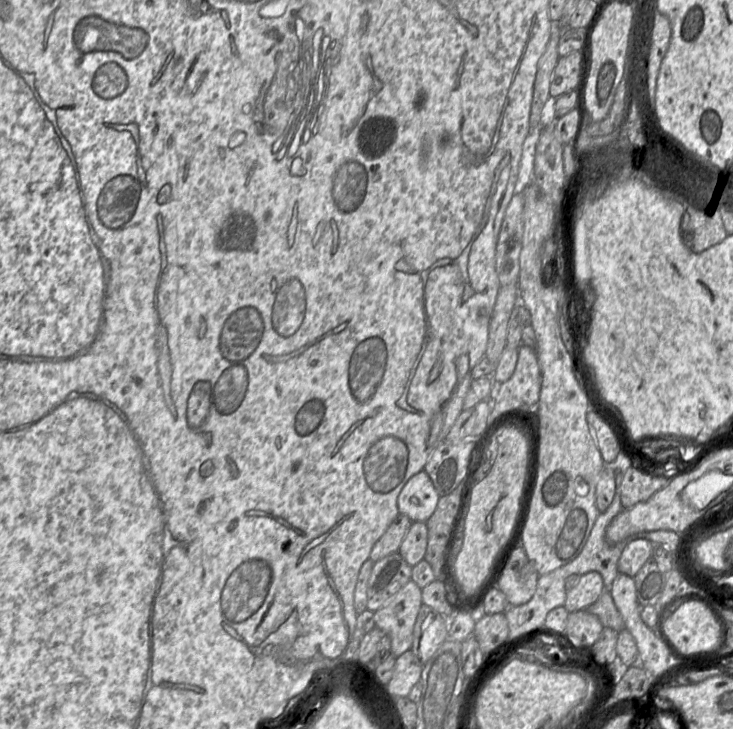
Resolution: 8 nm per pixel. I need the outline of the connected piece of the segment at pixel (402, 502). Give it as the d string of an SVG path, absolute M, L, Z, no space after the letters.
M422 470L401 490L397 498L398 510L412 522L426 522L435 511L439 498L429 475Z

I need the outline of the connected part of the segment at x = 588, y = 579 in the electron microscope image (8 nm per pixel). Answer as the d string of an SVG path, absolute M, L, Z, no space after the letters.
M596 571L585 573L580 576L578 584L567 591L564 607L569 613L586 609L599 598L604 588L600 573Z

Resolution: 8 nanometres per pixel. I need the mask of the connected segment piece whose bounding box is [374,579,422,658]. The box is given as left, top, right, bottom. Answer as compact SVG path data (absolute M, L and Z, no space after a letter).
M411 579L383 607L374 612L376 627L391 639L391 654L396 658L410 650L413 644L413 630L422 605L422 589Z

